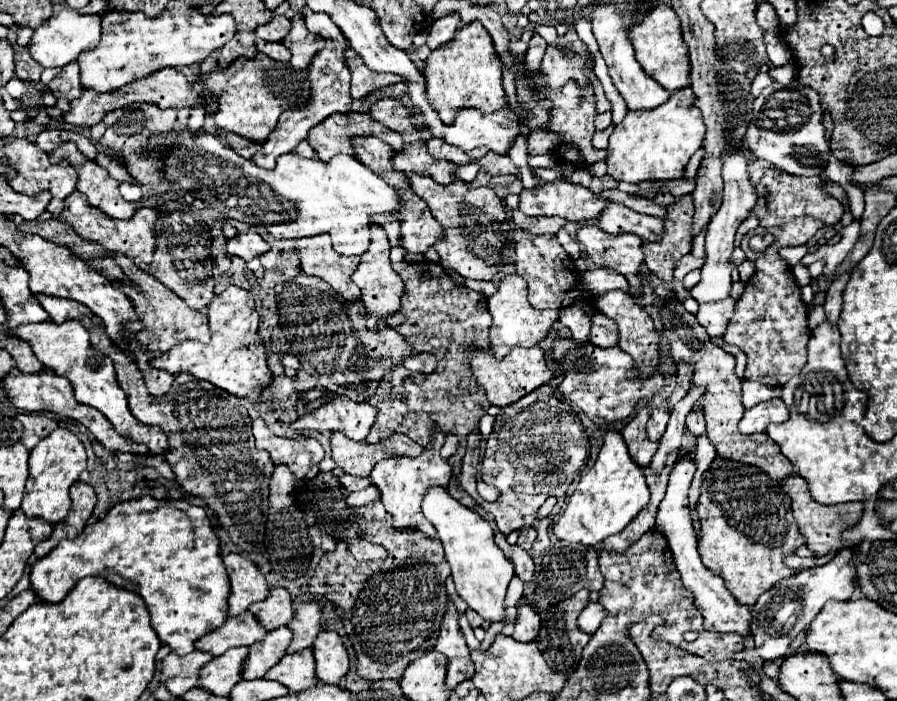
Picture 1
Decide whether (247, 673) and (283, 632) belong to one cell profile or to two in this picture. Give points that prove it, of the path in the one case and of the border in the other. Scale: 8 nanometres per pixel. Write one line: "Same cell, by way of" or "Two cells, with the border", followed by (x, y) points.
Same cell, by way of (266, 653)

